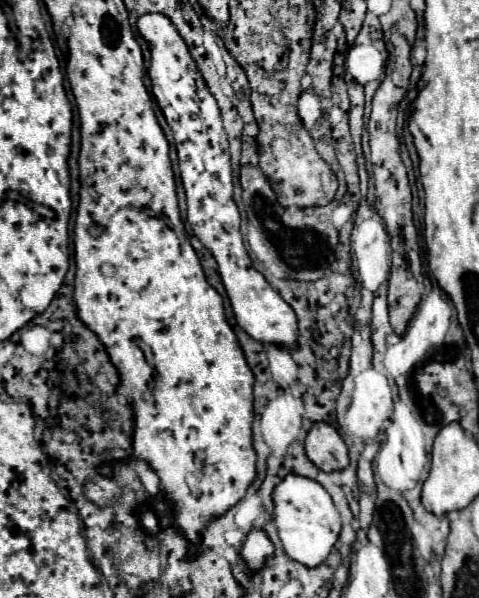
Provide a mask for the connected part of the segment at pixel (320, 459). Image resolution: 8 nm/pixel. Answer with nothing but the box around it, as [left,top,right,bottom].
[305,422,349,472]

